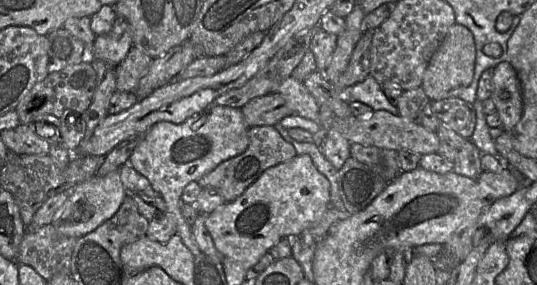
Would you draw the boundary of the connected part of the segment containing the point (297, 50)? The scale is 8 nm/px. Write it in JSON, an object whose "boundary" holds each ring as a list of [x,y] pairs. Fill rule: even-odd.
{"boundary":[[[317,26],[296,33],[277,53],[242,87],[232,89],[217,97],[212,106],[241,108],[251,99],[276,93],[281,82],[292,76],[293,71],[310,49]]]}

